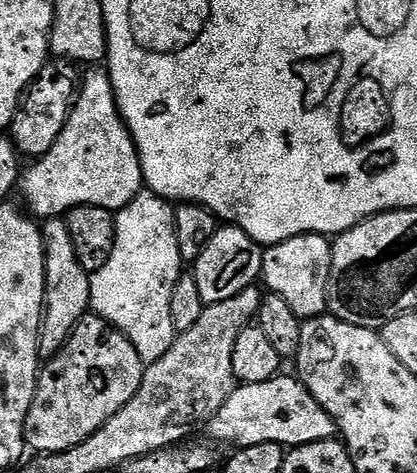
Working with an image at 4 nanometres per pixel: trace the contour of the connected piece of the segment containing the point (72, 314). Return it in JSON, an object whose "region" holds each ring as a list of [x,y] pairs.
{"region":[[[62,217],[43,220],[40,228],[42,239],[46,243],[46,304],[42,310],[42,326],[38,332],[38,352],[43,358],[49,359],[62,350],[66,340],[74,334],[74,328],[91,312],[89,293],[91,274],[84,271],[76,255],[76,247],[72,247],[72,235],[68,235],[68,227]]]}

